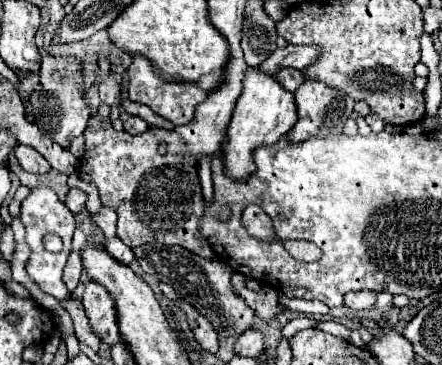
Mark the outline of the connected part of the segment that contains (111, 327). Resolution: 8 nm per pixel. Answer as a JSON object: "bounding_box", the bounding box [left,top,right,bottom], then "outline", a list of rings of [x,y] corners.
{"bounding_box":[82,280,120,346],"outline":[[[90,280],[86,284],[82,304],[84,304],[86,316],[92,324],[92,330],[110,346],[114,342],[118,342],[118,338],[120,338],[118,316],[116,316],[114,298],[108,296],[108,290],[104,290],[104,286]]]}

